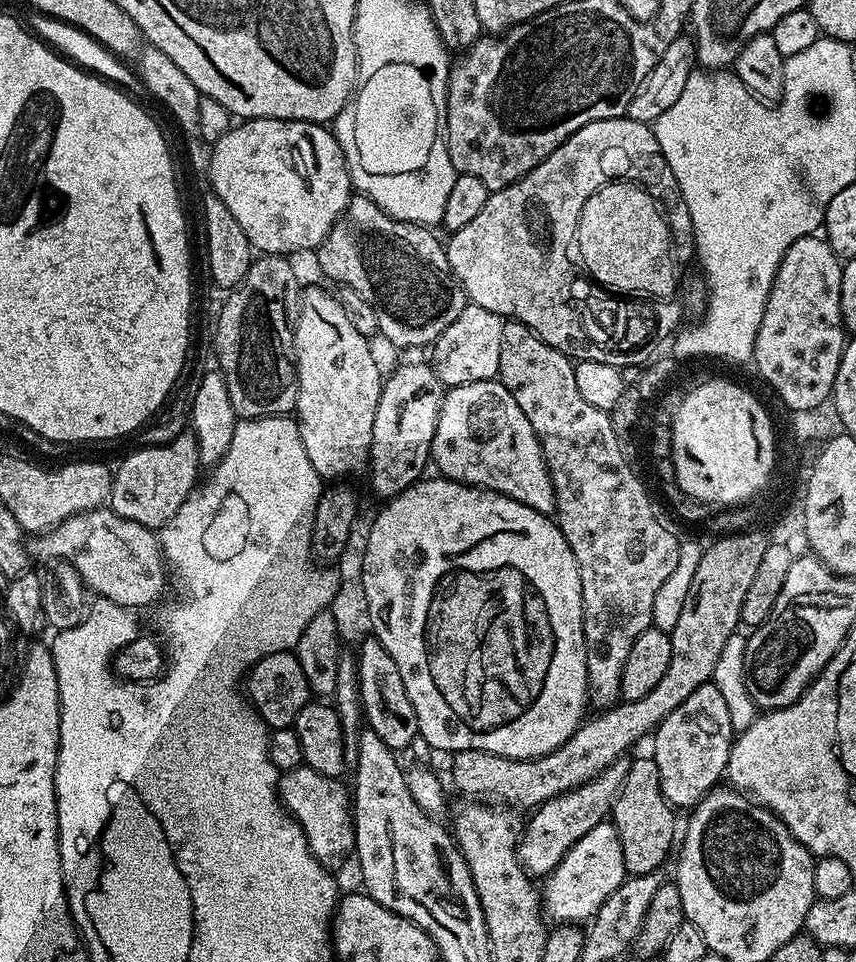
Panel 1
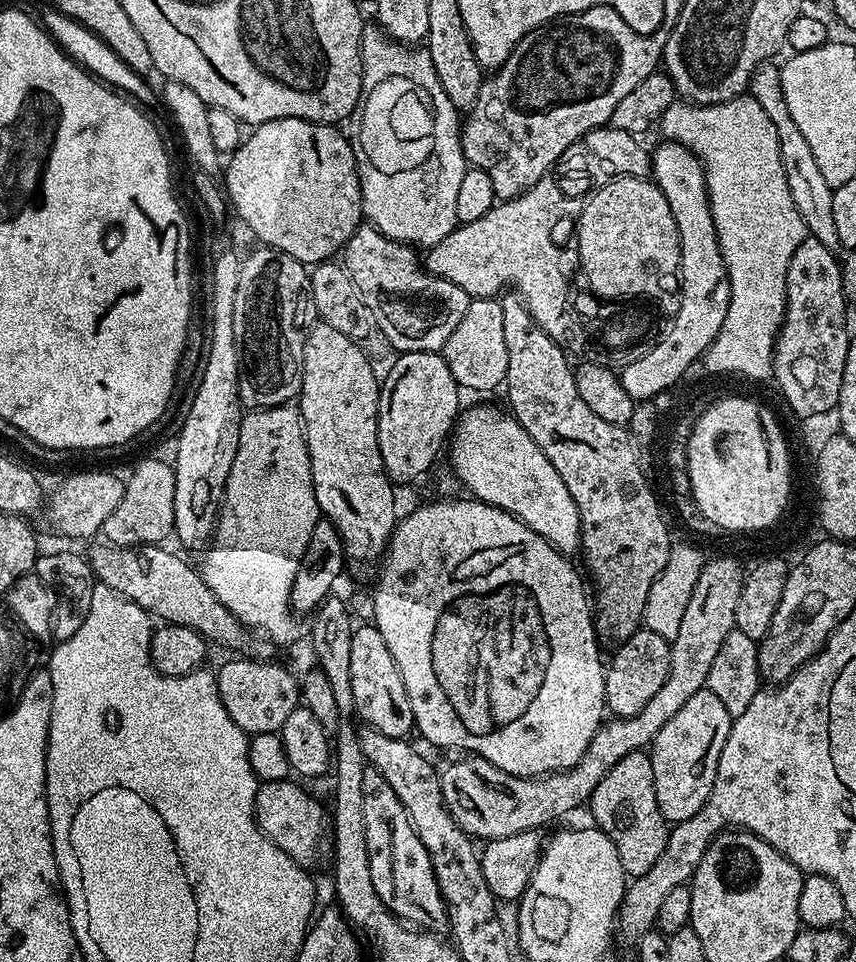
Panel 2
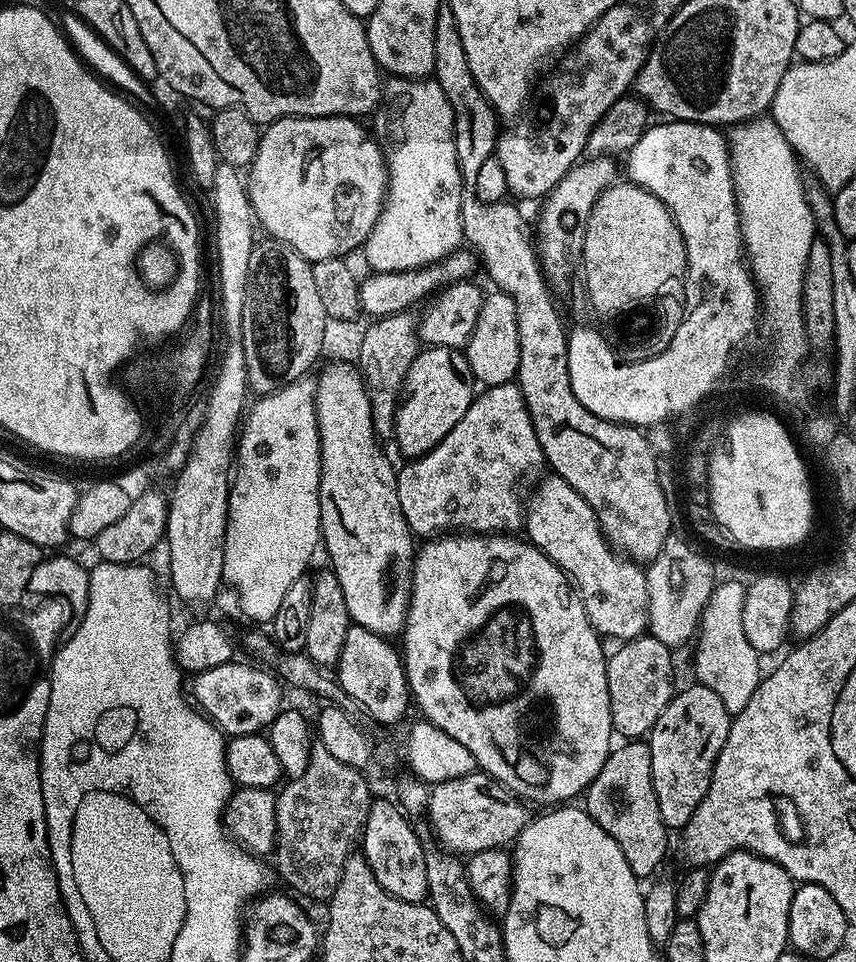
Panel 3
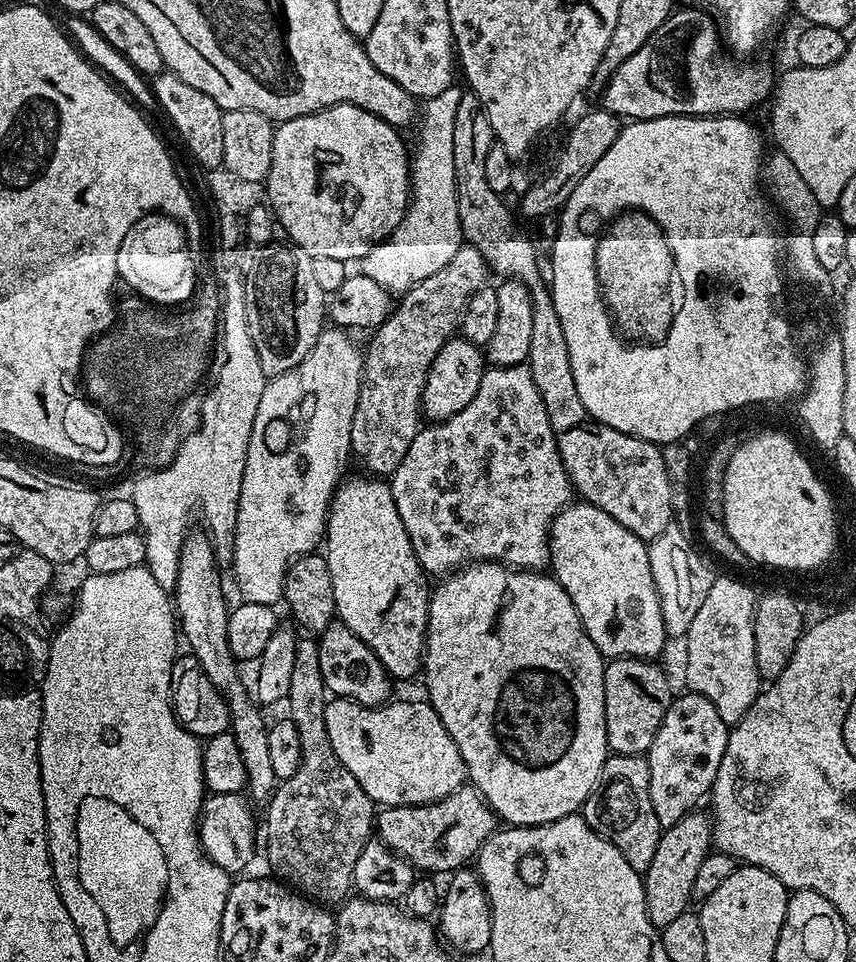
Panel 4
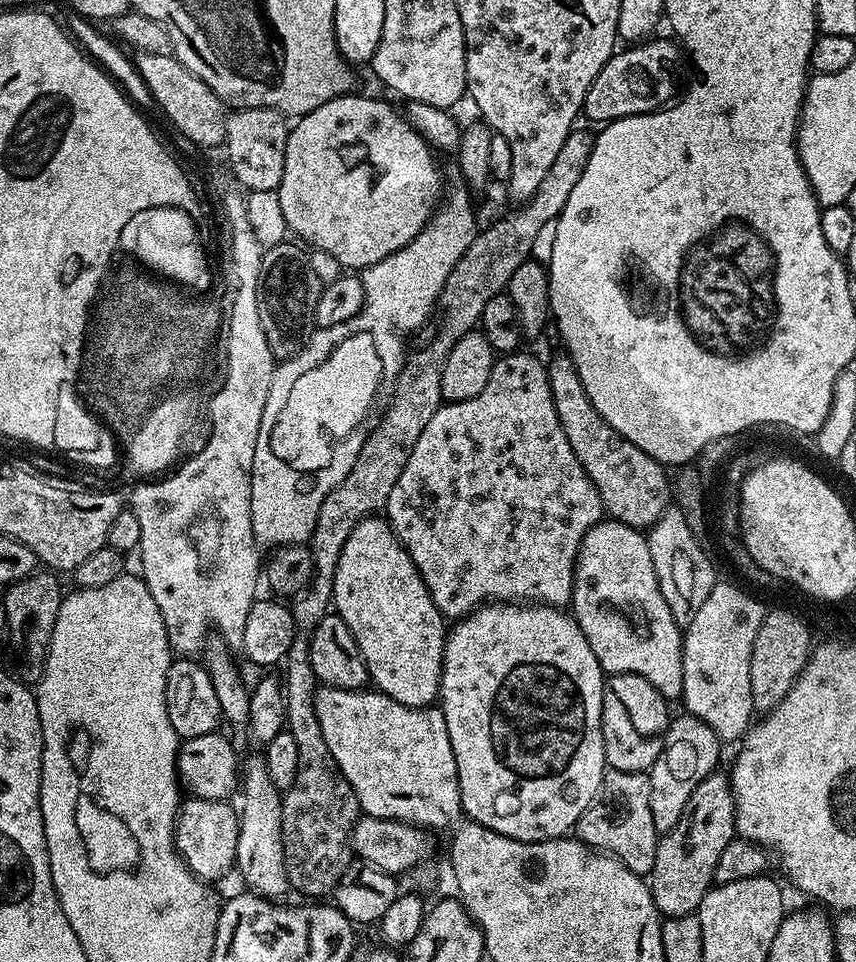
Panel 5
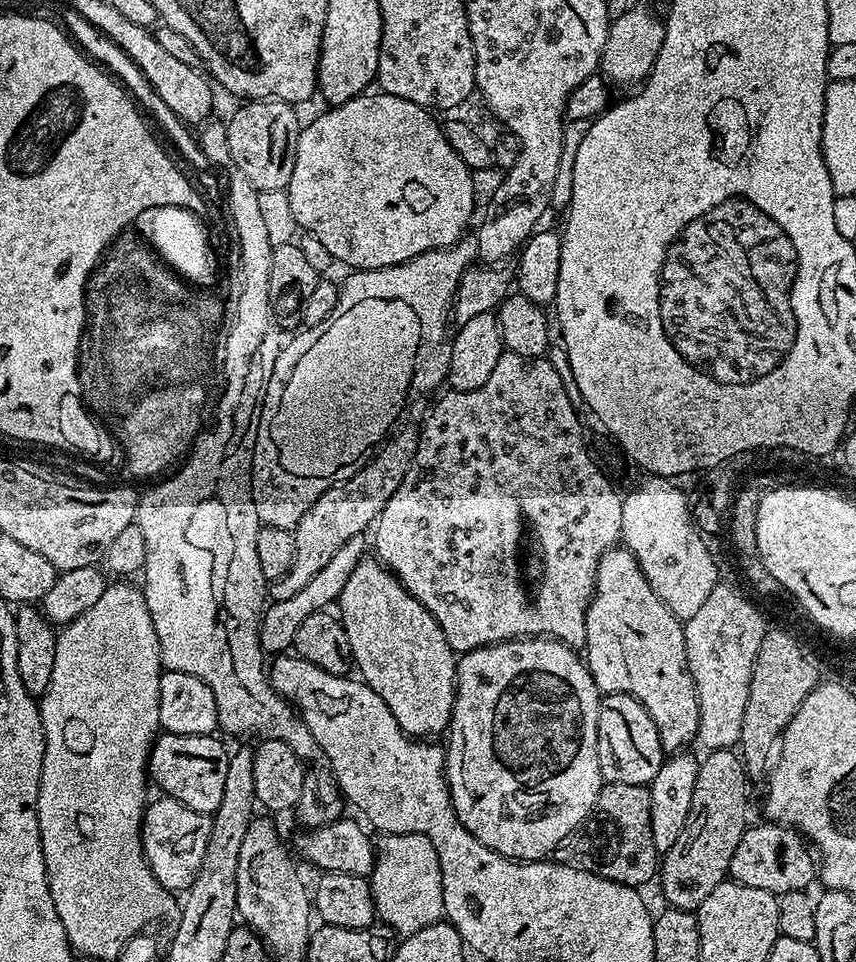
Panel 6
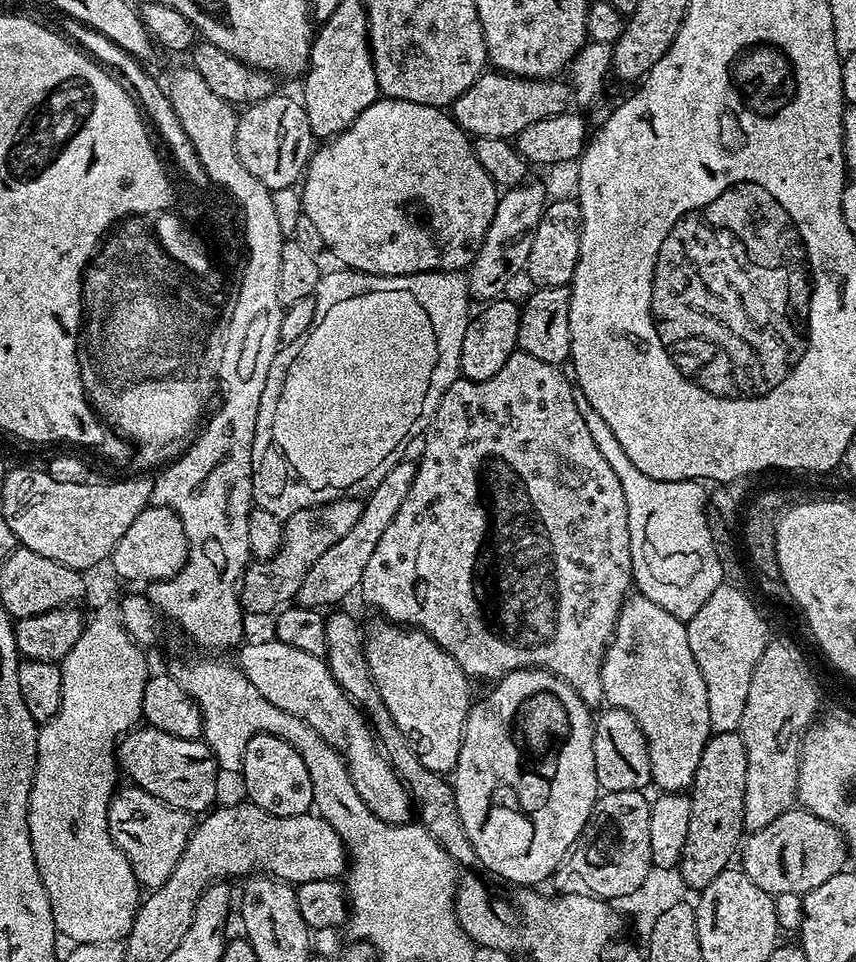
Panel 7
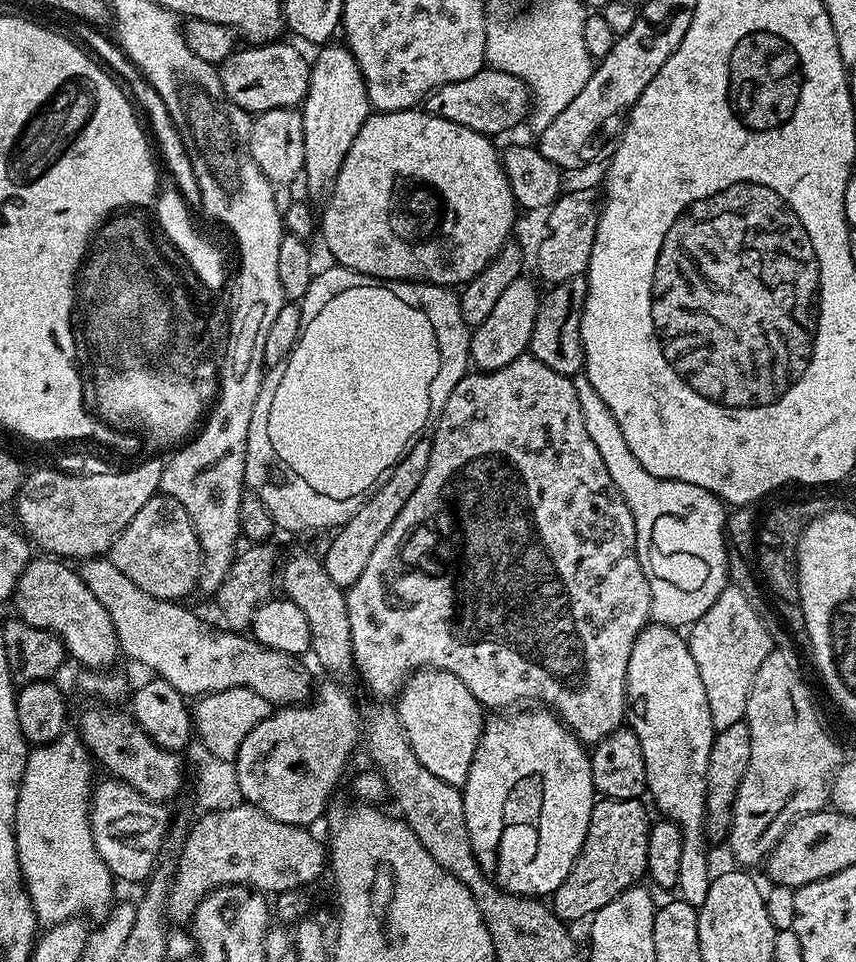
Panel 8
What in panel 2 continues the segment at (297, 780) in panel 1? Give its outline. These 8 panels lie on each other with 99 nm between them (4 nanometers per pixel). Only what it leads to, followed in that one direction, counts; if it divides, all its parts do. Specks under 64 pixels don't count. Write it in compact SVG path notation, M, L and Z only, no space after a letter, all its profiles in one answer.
M295 779L266 780L256 789L256 825L266 838L301 866L325 859L330 848L330 812Z

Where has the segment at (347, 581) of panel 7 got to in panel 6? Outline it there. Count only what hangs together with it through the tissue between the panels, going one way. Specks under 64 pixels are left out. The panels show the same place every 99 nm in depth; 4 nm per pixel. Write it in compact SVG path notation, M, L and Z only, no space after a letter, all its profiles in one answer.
M355 536L350 538L350 542L345 542L337 552L334 558L330 558L330 562L326 562L326 566L322 570L318 570L318 574L314 574L314 578L306 586L302 586L302 590L298 594L294 594L294 598L286 598L285 600L272 600L271 603L263 609L260 618L260 647L268 654L284 654L292 648L294 642L294 634L298 634L298 626L302 626L303 620L310 618L310 614L315 612L323 612L329 606L335 605L342 594L342 586L346 586L347 579L354 571L354 566L358 566L358 562L364 559L366 549L364 549L364 536Z

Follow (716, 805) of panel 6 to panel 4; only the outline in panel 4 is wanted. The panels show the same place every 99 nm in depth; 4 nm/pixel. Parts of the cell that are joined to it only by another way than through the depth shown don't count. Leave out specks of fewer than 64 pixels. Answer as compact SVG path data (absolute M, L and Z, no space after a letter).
M700 810L687 812L674 826L661 831L658 850L654 850L650 866L642 873L646 914L657 930L670 926L678 914L689 911L693 903L694 877L712 847L712 821Z

